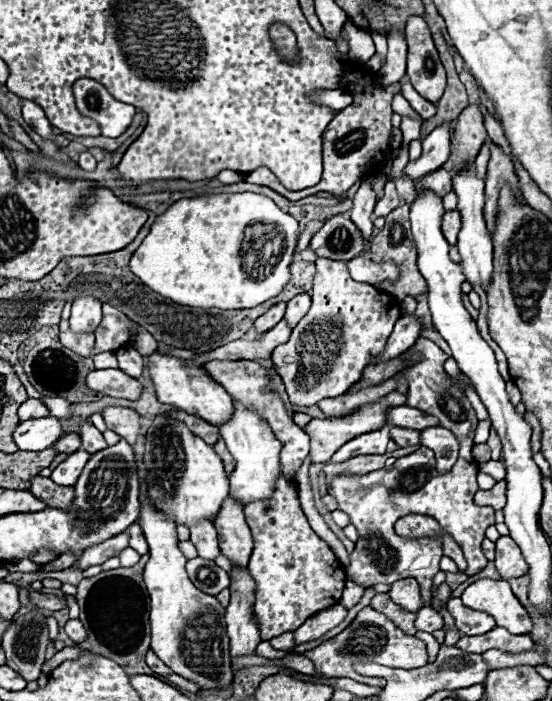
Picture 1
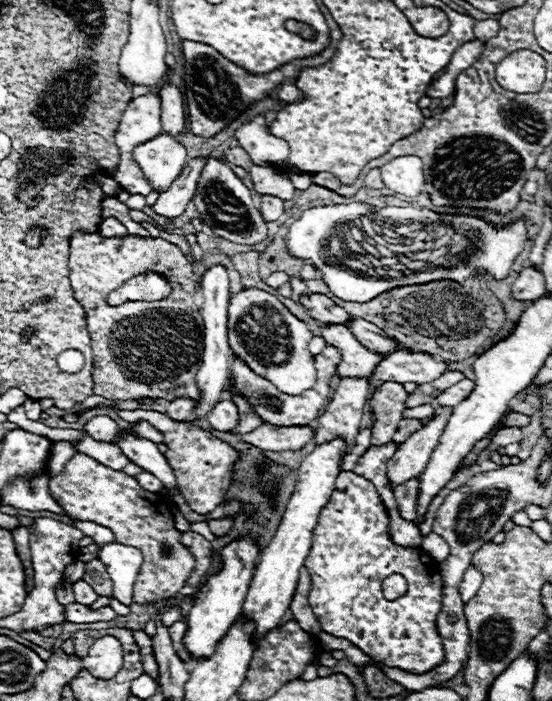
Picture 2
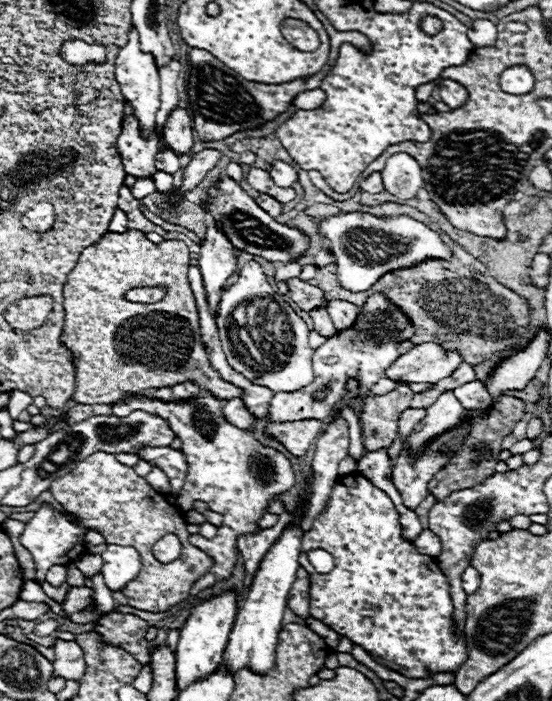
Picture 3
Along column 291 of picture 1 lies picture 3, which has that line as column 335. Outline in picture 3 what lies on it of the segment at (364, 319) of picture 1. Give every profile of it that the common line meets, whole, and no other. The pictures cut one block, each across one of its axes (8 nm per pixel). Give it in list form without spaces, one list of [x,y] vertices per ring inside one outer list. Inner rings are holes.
[[[374,294],[362,308],[356,326],[348,332],[328,338],[320,348],[314,350],[314,382],[298,392],[278,392],[270,400],[268,418],[270,422],[296,422],[296,420],[324,420],[334,410],[334,404],[344,392],[348,376],[358,376],[362,390],[368,390],[384,376],[386,368],[398,358],[398,344],[412,336],[412,324],[406,316],[390,306],[382,294]]]

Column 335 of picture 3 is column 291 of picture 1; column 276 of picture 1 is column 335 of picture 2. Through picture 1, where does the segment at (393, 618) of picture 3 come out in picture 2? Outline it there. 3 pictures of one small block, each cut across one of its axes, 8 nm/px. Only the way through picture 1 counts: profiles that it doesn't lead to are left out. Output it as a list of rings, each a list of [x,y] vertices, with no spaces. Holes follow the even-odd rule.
[[[354,472],[338,474],[334,482],[334,492],[326,508],[322,508],[318,524],[314,526],[312,540],[314,544],[310,548],[310,556],[306,556],[306,568],[312,578],[308,600],[324,632],[346,638],[362,648],[362,652],[366,652],[372,660],[382,662],[390,668],[400,668],[404,672],[424,674],[444,662],[444,646],[436,628],[444,588],[438,562],[420,548],[404,548],[394,544],[390,536],[390,518],[386,514],[386,506],[370,480],[356,476]],[[392,574],[404,576],[408,582],[408,590],[396,600],[386,600],[382,594],[382,582]]]

